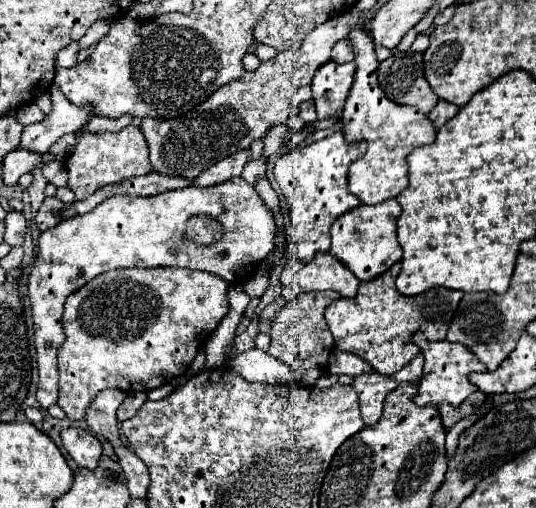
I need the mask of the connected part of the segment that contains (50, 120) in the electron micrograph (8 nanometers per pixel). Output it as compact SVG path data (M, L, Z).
M52 87L52 111L44 117L44 121L24 127L20 147L34 153L48 153L50 145L54 145L66 133L78 133L90 119L90 105L74 105L70 103L60 87Z

